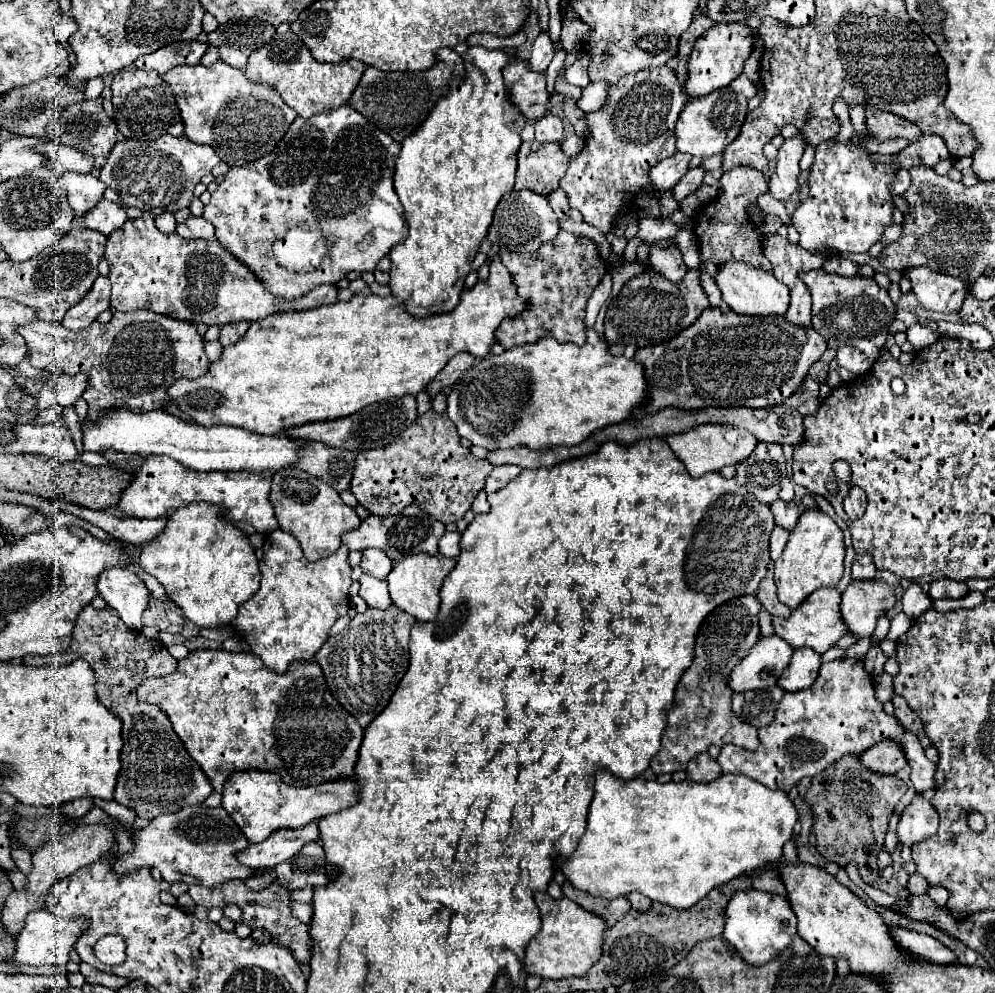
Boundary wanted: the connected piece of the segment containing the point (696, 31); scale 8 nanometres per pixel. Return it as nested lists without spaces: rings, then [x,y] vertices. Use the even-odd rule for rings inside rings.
[[[697,15],[695,19],[693,19],[693,23],[689,25],[689,29],[681,35],[681,41],[679,41],[679,57],[689,57],[689,53],[691,53],[691,49],[693,49],[693,43],[709,29],[709,27],[713,27],[715,25],[715,21],[711,21],[707,15]]]

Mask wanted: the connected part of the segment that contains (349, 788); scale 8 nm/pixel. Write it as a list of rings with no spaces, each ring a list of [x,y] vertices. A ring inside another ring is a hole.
[[[237,771],[231,773],[223,787],[221,807],[231,815],[239,825],[249,843],[265,841],[277,829],[301,829],[319,817],[333,815],[341,809],[347,809],[355,803],[355,785],[353,777],[347,781],[335,781],[325,787],[289,787],[283,783],[281,775],[267,771]]]

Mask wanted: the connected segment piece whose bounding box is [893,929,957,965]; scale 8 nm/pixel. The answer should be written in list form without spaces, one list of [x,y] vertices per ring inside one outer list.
[[[893,929],[893,937],[897,937],[897,941],[901,941],[903,949],[913,951],[913,955],[921,957],[921,959],[929,959],[933,963],[955,963],[955,955],[937,939],[923,935],[923,933],[915,933],[915,931],[907,931],[907,929]]]

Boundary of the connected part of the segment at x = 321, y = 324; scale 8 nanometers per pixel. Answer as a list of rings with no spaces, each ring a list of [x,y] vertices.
[[[493,261],[489,281],[479,281],[473,289],[465,289],[461,303],[443,315],[415,319],[405,313],[397,299],[377,295],[353,295],[349,301],[337,301],[299,313],[275,313],[251,323],[241,341],[225,347],[221,359],[211,363],[203,377],[181,377],[167,389],[167,395],[199,425],[241,425],[265,435],[285,435],[293,427],[353,415],[389,397],[403,397],[405,393],[415,395],[461,351],[475,357],[487,357],[489,347],[495,343],[495,329],[499,323],[505,317],[519,315],[525,305],[525,299],[517,297],[505,265]]]

